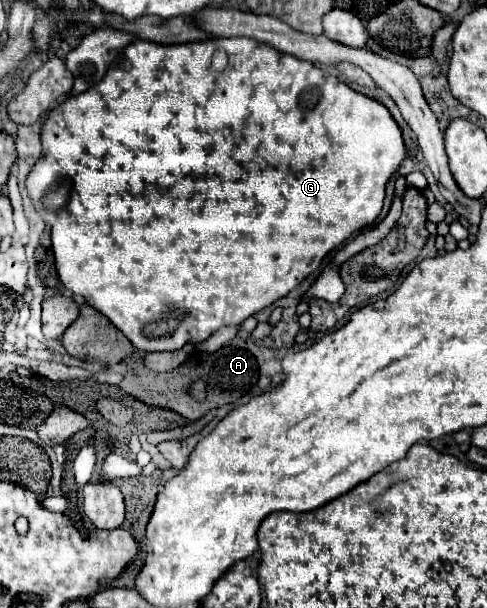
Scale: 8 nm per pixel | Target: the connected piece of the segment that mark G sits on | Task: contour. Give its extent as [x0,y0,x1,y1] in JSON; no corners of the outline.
[26,38,406,352]

